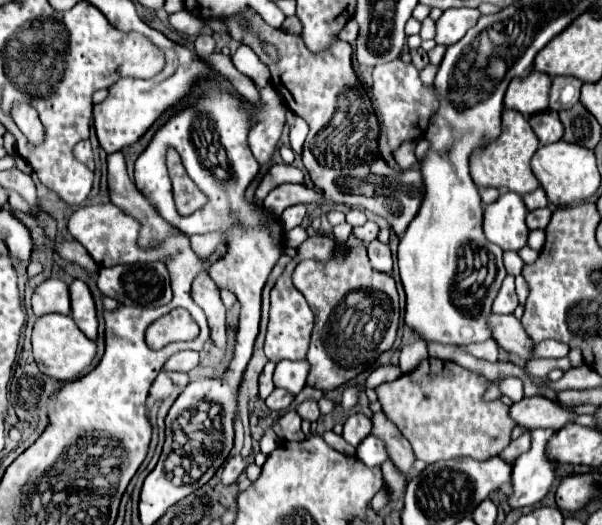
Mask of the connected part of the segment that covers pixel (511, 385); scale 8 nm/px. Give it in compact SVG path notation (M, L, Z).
M508 377L500 381L500 393L512 397L512 401L520 401L522 399L522 383L518 381L518 377Z

